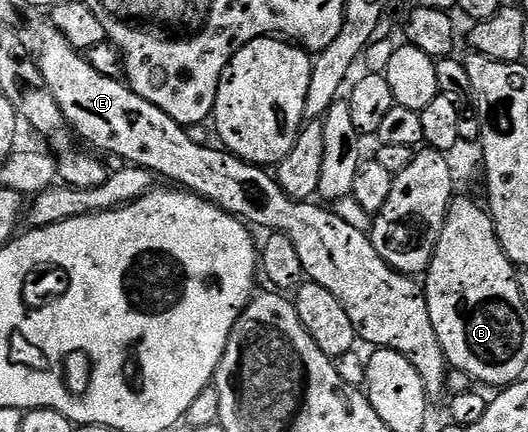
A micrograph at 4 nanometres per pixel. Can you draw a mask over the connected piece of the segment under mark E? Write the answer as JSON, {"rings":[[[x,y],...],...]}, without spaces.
{"rings":[[[44,24],[35,34],[35,42],[33,50],[37,55],[41,76],[45,76],[45,84],[49,92],[53,92],[53,100],[57,100],[68,127],[80,139],[83,137],[82,141],[88,147],[104,155],[116,154],[117,157],[123,158],[119,160],[124,163],[149,170],[152,175],[159,177],[160,174],[161,177],[171,181],[168,183],[198,194],[200,198],[206,198],[214,206],[220,206],[226,214],[241,218],[252,227],[268,226],[266,228],[268,231],[287,234],[289,240],[293,240],[293,245],[297,247],[297,256],[301,256],[304,275],[310,281],[321,284],[321,288],[333,292],[333,296],[337,296],[337,301],[341,303],[341,308],[345,308],[356,335],[362,341],[364,338],[371,348],[396,350],[401,356],[405,356],[409,364],[417,368],[417,376],[421,376],[425,384],[428,399],[444,397],[449,363],[441,348],[441,340],[437,340],[437,332],[433,332],[433,320],[429,320],[424,287],[420,283],[418,286],[415,283],[418,281],[414,277],[394,270],[389,263],[386,263],[378,255],[366,233],[341,220],[341,216],[335,214],[334,209],[327,207],[326,210],[325,207],[318,206],[323,205],[318,201],[291,198],[279,187],[278,177],[264,167],[241,160],[236,154],[230,154],[225,149],[214,150],[211,146],[202,146],[201,143],[194,142],[184,127],[178,126],[173,119],[165,116],[161,108],[149,104],[149,100],[137,96],[137,92],[133,92],[126,81],[119,79],[118,82],[117,79],[102,74],[97,67],[91,66],[90,60],[87,59],[90,57],[75,50],[69,44],[69,40],[65,40],[65,36],[57,32],[55,26]]]}

